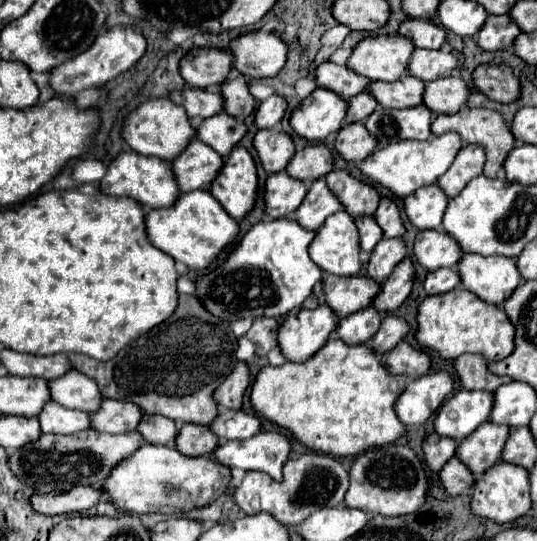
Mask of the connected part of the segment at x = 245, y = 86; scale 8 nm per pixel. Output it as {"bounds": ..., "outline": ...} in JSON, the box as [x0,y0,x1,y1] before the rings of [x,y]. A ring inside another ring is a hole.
{"bounds":[223,77,255,117],"outline":[[[237,77],[233,81],[223,83],[223,97],[225,97],[225,111],[235,117],[249,117],[255,111],[255,99],[249,93],[249,81],[245,77]]]}

